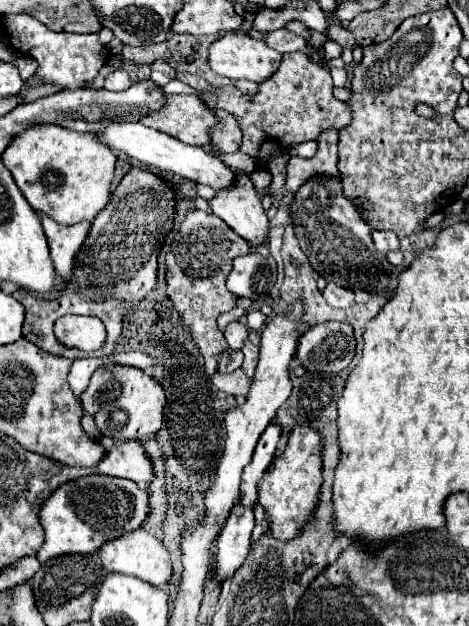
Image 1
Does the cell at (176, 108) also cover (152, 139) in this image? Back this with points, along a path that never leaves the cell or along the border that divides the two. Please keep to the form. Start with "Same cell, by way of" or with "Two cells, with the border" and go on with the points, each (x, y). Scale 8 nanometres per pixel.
Two cells, with the border (139, 124), (169, 134), (169, 136), (178, 138), (185, 144), (204, 148)

